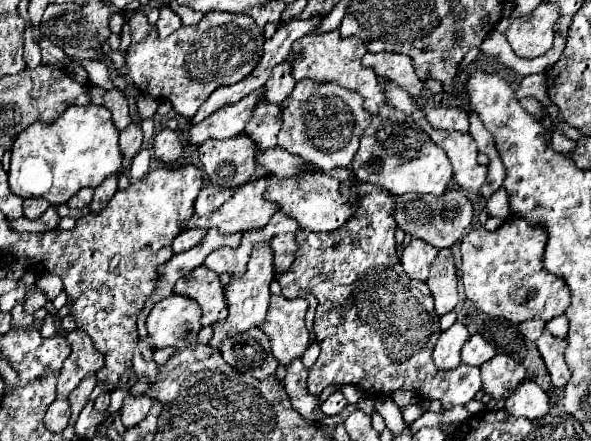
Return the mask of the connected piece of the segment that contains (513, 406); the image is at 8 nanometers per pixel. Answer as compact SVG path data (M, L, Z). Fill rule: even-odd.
M521 381L515 389L515 393L505 401L505 409L513 417L525 417L525 419L539 419L549 413L549 397L547 393L535 383L535 381Z

